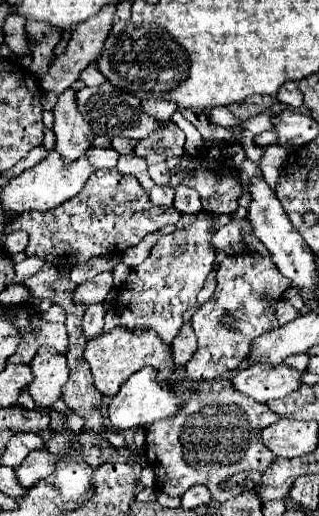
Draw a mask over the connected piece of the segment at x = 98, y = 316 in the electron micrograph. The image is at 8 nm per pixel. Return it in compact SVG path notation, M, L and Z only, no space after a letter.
M91 304L87 306L87 312L83 316L83 334L87 340L99 338L103 334L103 304Z

